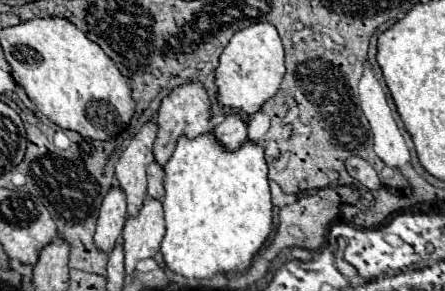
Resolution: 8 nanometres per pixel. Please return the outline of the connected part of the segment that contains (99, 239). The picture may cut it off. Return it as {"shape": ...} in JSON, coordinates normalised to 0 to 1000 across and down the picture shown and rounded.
{"shape":[[[263,636],[231,677],[231,704],[222,725],[213,842],[227,863],[245,869],[263,842],[281,753],[285,753],[285,691],[281,691],[276,649],[267,649],[267,636]]]}

